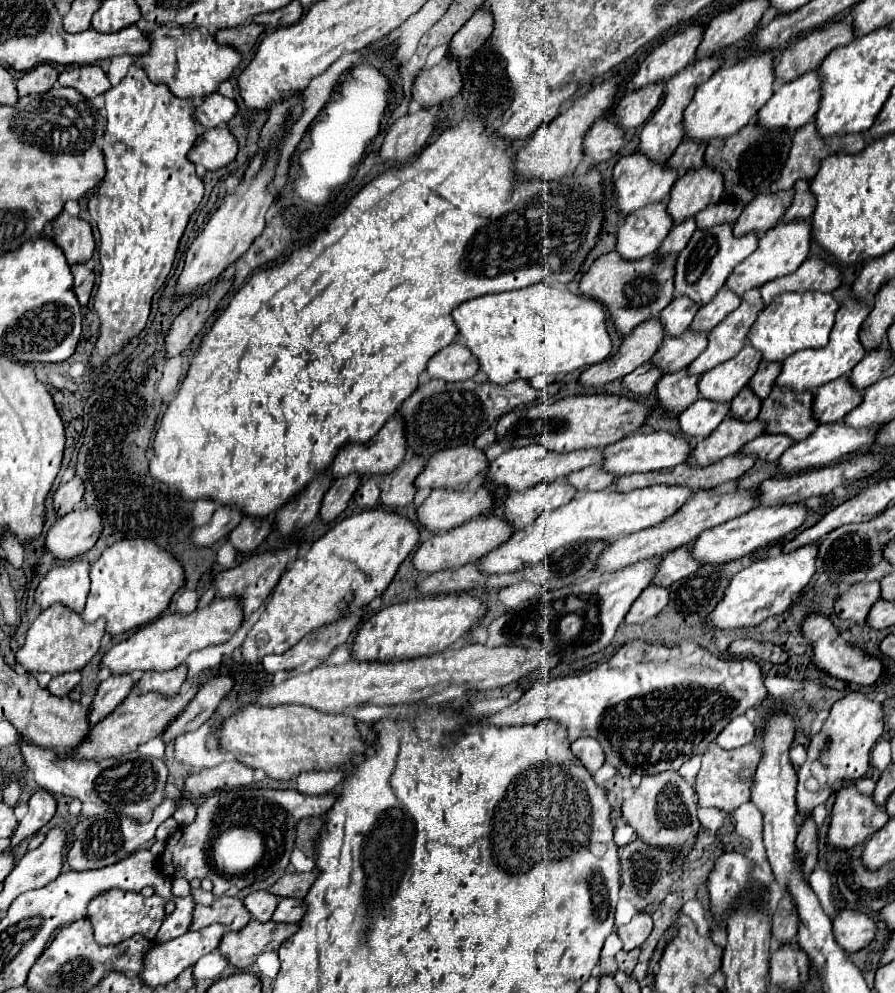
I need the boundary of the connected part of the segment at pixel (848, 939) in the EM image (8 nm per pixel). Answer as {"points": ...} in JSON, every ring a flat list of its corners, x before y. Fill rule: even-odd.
{"points":[[839,910,837,916,831,918,831,922,835,940,847,952,861,950,875,936,875,922,855,910]]}

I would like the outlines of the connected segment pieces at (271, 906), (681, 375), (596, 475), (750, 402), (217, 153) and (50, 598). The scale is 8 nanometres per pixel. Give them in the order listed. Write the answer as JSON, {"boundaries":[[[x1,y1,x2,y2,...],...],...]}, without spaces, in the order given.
{"boundaries":[[[265,890,251,892,243,900,243,904,247,906,247,910,251,910,253,918,257,918,259,922,269,922,271,920,271,914,275,912,277,902,279,902,279,896,275,896,271,892,265,892]],[[687,370,665,374,657,382,657,404,667,416,679,416,691,402,699,398,697,376,689,376]],[[589,466,587,470,577,470,575,474,567,474,565,480,577,490,577,494,585,494,613,486,615,476,605,474,599,466]],[[743,388,737,394,737,398,731,400,731,418,737,418,741,422,751,422,757,418,759,408,761,400,749,388]],[[225,128,207,130,191,148,187,158,195,164,201,164,205,170,219,170,227,166,237,154,237,140]],[[73,560,69,566,57,566,39,582,35,602,45,610,53,604,63,604,69,610,83,612,89,594,89,562]]]}

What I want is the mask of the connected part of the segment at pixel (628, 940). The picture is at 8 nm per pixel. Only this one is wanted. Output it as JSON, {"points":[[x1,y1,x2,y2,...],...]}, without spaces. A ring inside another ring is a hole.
{"points":[[637,912,629,924,619,926,617,934,623,940,623,950,633,950,641,946,645,938,651,934,651,928,653,928,653,920,643,912]]}

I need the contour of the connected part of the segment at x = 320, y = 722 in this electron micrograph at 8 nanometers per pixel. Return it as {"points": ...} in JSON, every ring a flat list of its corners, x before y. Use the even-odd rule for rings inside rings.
{"points":[[283,704,275,708,265,706,243,706,239,708,231,718,227,718,219,730,221,736,221,748,225,752,233,752,239,762,243,762,249,768,263,770,269,778,275,780,293,780,303,770,331,770,331,766,347,766,351,764,353,756,365,754,365,742,357,730,359,720,345,714,323,714,309,706,293,706]]}

